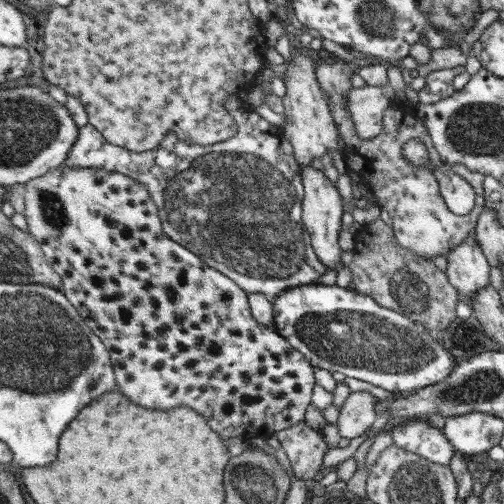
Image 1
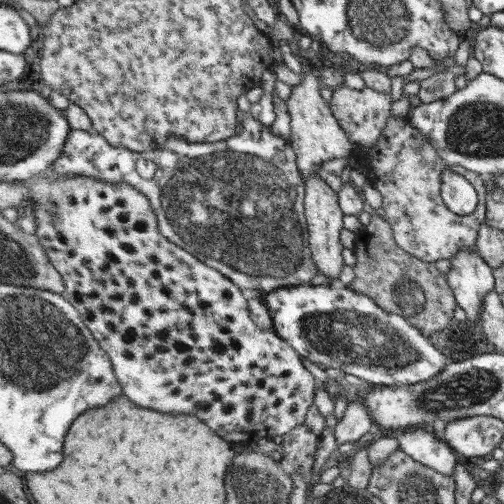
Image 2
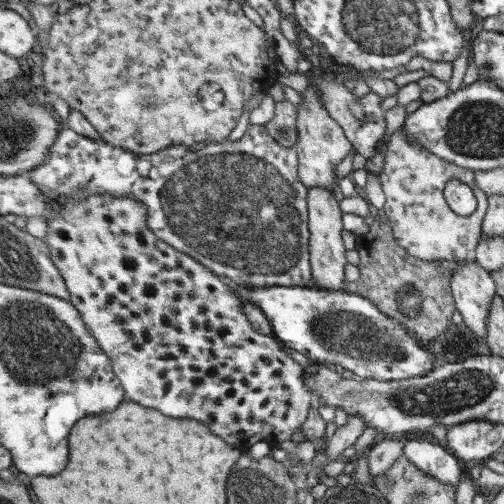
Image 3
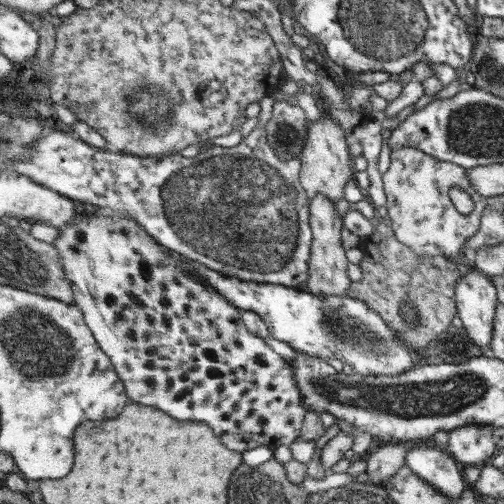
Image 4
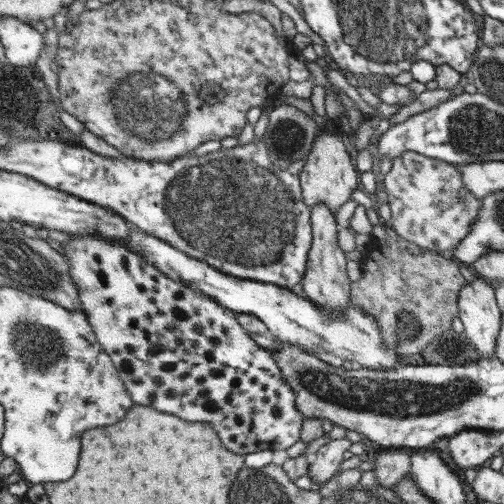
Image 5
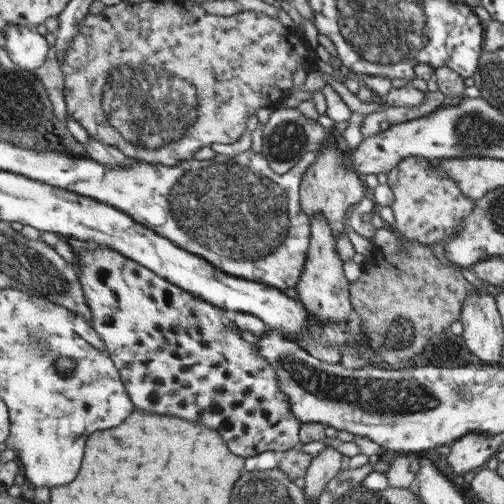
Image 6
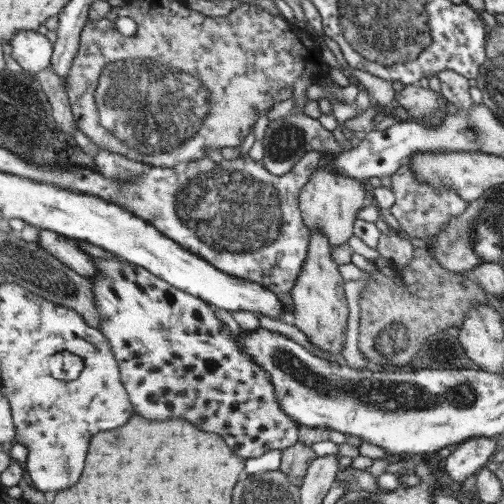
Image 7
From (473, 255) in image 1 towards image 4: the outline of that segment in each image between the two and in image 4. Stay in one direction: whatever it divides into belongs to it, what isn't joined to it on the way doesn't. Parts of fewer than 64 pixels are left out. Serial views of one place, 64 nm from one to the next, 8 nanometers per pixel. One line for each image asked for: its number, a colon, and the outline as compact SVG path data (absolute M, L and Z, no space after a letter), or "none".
2: M461 250L461 254L453 256L449 262L451 268L447 270L447 278L457 296L457 306L465 310L469 322L479 322L483 298L495 288L493 268L477 256L475 250Z
3: M457 262L451 286L463 324L477 336L477 340L485 340L491 300L497 294L491 272L477 262Z
4: M469 268L469 272L461 276L461 282L457 282L457 316L461 318L467 336L483 352L489 352L495 306L495 284L487 278L487 274Z

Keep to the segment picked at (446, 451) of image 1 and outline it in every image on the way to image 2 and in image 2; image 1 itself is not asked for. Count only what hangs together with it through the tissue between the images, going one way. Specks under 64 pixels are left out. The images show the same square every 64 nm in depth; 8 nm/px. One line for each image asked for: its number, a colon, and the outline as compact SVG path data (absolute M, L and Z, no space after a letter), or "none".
2: M415 428L407 432L397 434L401 450L405 450L409 456L417 458L419 462L427 464L429 468L453 476L455 464L461 462L461 458L451 450L449 444L435 438L435 434L429 428Z

